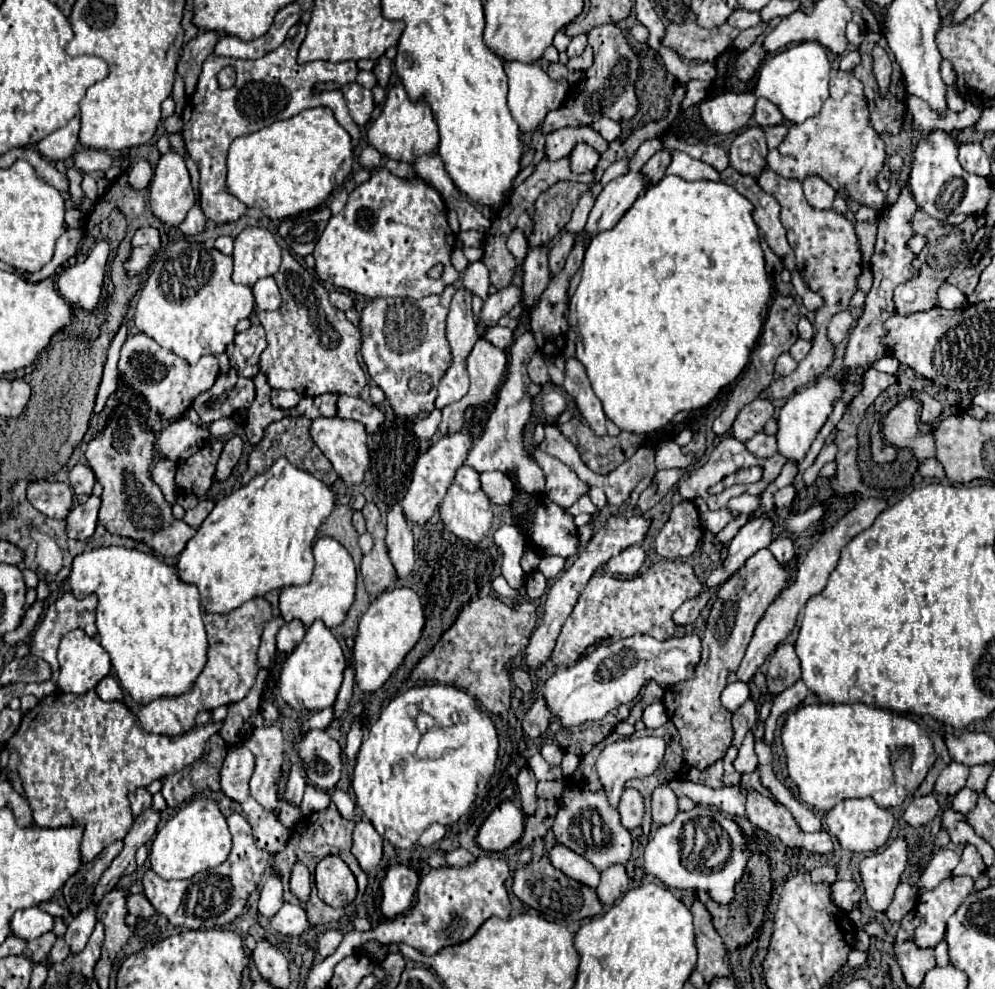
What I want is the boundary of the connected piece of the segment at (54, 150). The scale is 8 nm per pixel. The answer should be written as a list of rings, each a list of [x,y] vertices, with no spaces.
[[[73,117],[65,127],[41,139],[37,143],[37,151],[51,161],[65,161],[73,155],[73,151],[79,145],[77,135],[79,135],[79,117]]]

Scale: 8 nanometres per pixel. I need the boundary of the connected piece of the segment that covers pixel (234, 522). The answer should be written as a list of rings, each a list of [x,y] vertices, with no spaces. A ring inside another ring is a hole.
[[[279,457],[269,471],[253,477],[249,485],[217,501],[215,509],[179,553],[175,565],[179,579],[197,585],[201,605],[209,613],[229,613],[253,597],[263,597],[267,591],[291,585],[305,585],[307,581],[311,581],[311,573],[315,567],[311,547],[317,529],[329,517],[333,507],[335,493],[331,491],[331,487],[327,487],[307,471],[293,467],[285,457]]]

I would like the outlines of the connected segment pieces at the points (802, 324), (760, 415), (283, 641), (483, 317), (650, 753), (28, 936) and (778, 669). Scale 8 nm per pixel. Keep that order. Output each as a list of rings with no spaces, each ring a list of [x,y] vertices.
[[[801,315],[801,319],[799,319],[799,323],[797,323],[797,327],[799,327],[799,337],[805,340],[811,341],[814,337],[814,328],[813,325],[809,322],[809,319],[805,317],[805,315]]]
[[[755,399],[751,401],[749,405],[745,405],[737,419],[733,421],[733,427],[731,427],[731,435],[737,439],[737,441],[749,441],[755,433],[763,431],[765,423],[773,417],[773,403],[769,399]]]
[[[301,621],[285,623],[277,633],[277,651],[291,653],[295,649],[295,645],[299,645],[299,641],[303,641],[303,637],[305,637],[305,627]]]
[[[509,285],[505,289],[499,289],[495,295],[489,295],[489,299],[485,301],[483,311],[479,315],[479,321],[485,327],[493,327],[499,317],[507,315],[521,301],[523,301],[523,287]]]
[[[649,735],[647,737],[627,737],[627,739],[607,745],[597,759],[597,773],[599,773],[599,779],[605,787],[605,793],[611,801],[611,805],[617,807],[619,797],[629,779],[647,777],[647,775],[655,773],[655,769],[659,767],[661,759],[663,759],[663,753],[665,753],[665,741],[659,737],[649,737]]]
[[[41,907],[21,909],[15,913],[11,921],[11,933],[25,941],[33,941],[51,929],[53,929],[53,915],[49,915]]]
[[[781,643],[769,659],[767,669],[767,687],[771,693],[781,693],[791,687],[797,679],[801,679],[801,665],[791,643]]]

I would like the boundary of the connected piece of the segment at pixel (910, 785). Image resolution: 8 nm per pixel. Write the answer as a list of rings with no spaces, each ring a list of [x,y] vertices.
[[[863,703],[797,707],[787,713],[785,723],[781,725],[781,743],[787,755],[787,773],[799,789],[799,799],[819,811],[829,811],[841,799],[849,797],[873,797],[879,807],[897,807],[915,793],[935,763],[933,743],[913,719]]]

